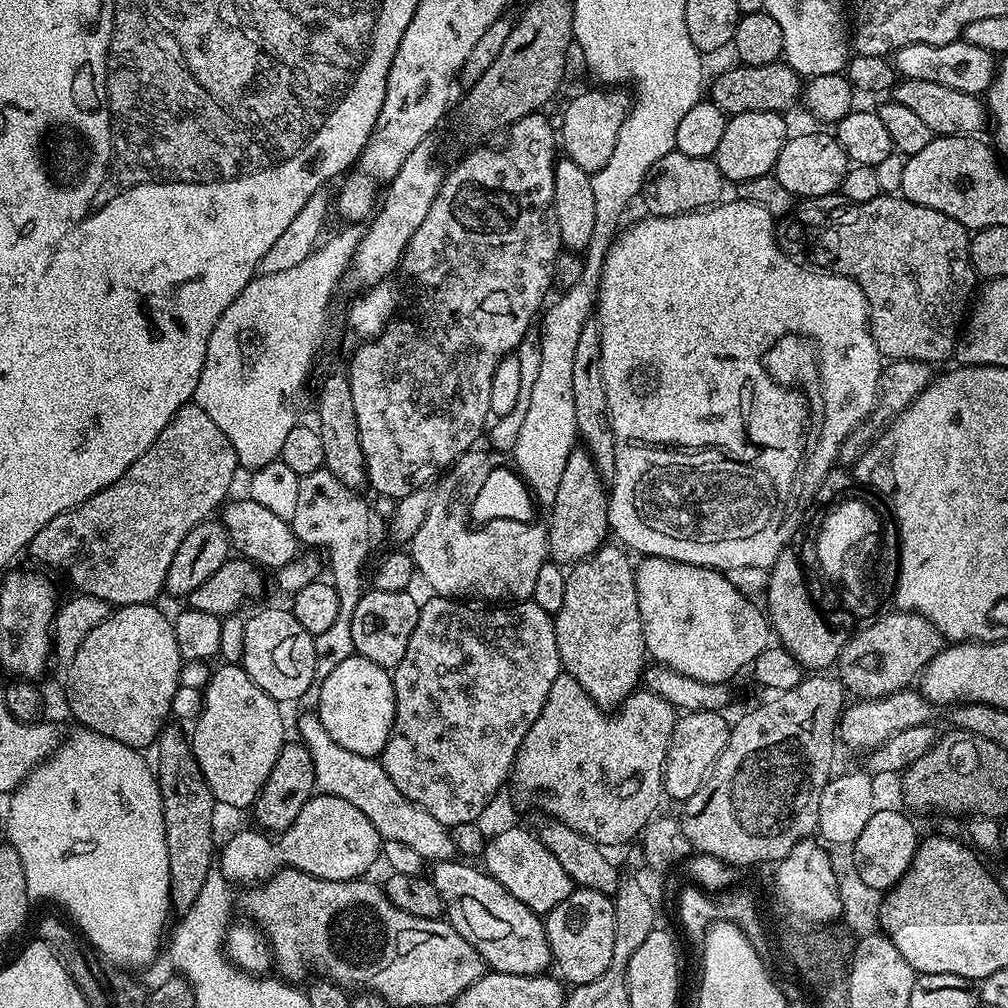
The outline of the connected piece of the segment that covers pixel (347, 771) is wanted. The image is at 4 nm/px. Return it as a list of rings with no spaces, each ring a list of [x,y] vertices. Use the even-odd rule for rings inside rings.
[[[304,714],[297,722],[296,728],[300,731],[299,739],[308,748],[310,756],[314,762],[314,778],[316,788],[323,795],[342,798],[345,802],[350,802],[350,806],[358,806],[370,822],[374,822],[374,830],[384,840],[402,842],[405,846],[410,846],[426,862],[439,862],[441,860],[451,860],[457,855],[454,842],[451,840],[449,829],[444,827],[434,814],[426,814],[426,810],[419,808],[394,782],[390,782],[390,774],[380,765],[379,759],[354,754],[326,734],[326,726],[322,726],[319,715]]]

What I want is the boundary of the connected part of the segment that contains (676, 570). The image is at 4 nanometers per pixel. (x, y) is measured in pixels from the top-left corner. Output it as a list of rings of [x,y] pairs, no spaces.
[[[646,556],[634,568],[638,610],[644,627],[644,647],[655,663],[665,664],[678,674],[698,678],[698,682],[724,684],[739,668],[747,669],[770,647],[774,633],[768,617],[760,612],[727,580],[723,571],[702,568],[699,564],[679,564],[661,556]]]

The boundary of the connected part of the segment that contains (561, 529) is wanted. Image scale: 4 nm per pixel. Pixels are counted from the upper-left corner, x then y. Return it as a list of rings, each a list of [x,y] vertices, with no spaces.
[[[583,446],[573,447],[570,458],[566,458],[566,471],[558,485],[558,494],[550,506],[552,520],[548,525],[548,555],[561,566],[571,566],[594,554],[609,539],[608,523],[609,489],[598,474],[592,456]]]

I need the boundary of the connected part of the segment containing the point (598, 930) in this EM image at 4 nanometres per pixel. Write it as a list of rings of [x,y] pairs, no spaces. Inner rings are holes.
[[[577,887],[558,906],[554,906],[546,914],[544,929],[548,945],[552,951],[552,964],[561,981],[575,986],[594,982],[606,974],[610,966],[610,958],[614,958],[614,906],[612,897],[602,894],[598,890]]]

